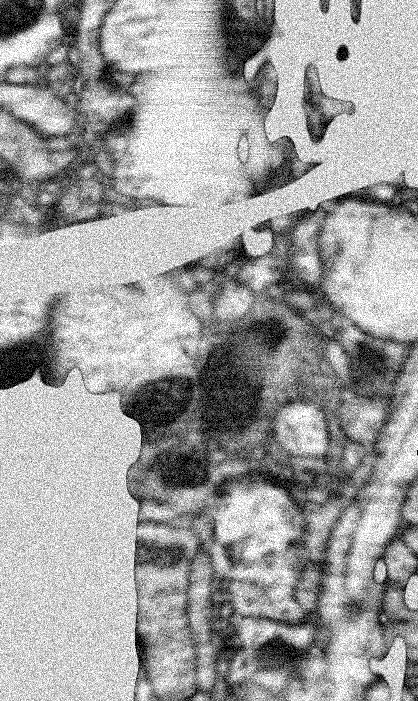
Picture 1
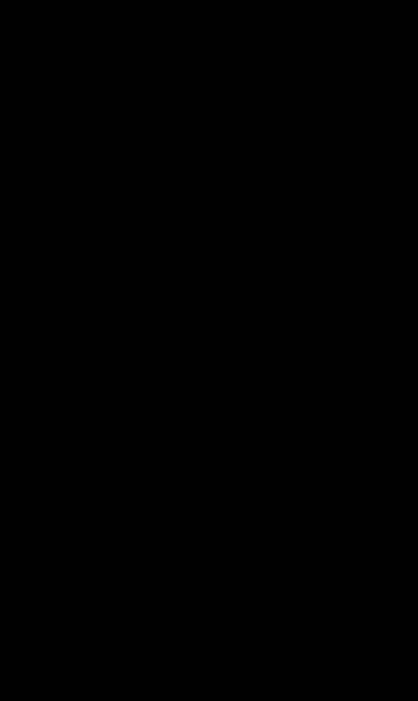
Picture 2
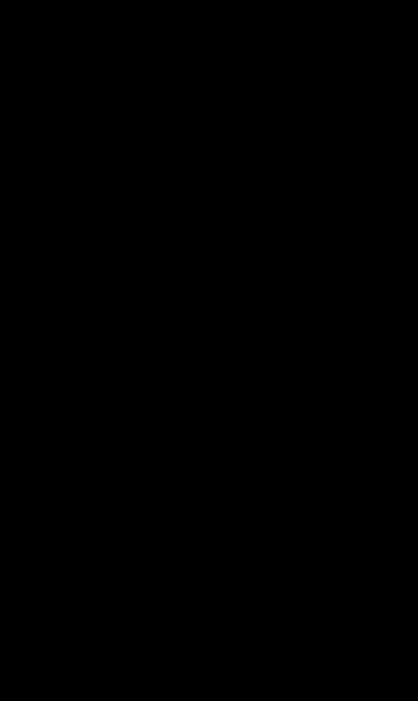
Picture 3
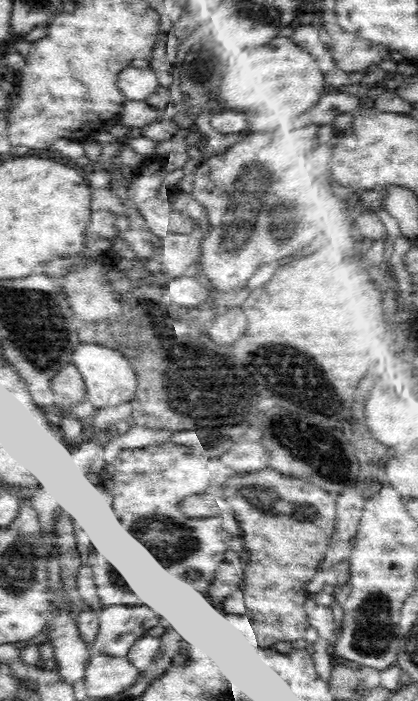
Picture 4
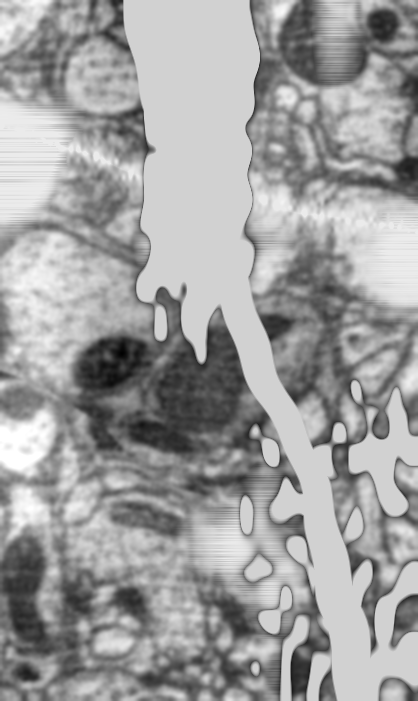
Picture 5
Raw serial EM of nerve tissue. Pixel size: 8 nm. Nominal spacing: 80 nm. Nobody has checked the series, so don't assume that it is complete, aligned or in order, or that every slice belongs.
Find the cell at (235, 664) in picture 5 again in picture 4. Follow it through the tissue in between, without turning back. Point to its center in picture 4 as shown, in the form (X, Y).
(118, 628)

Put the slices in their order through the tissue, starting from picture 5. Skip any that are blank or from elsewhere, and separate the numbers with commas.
5, 1, 4

